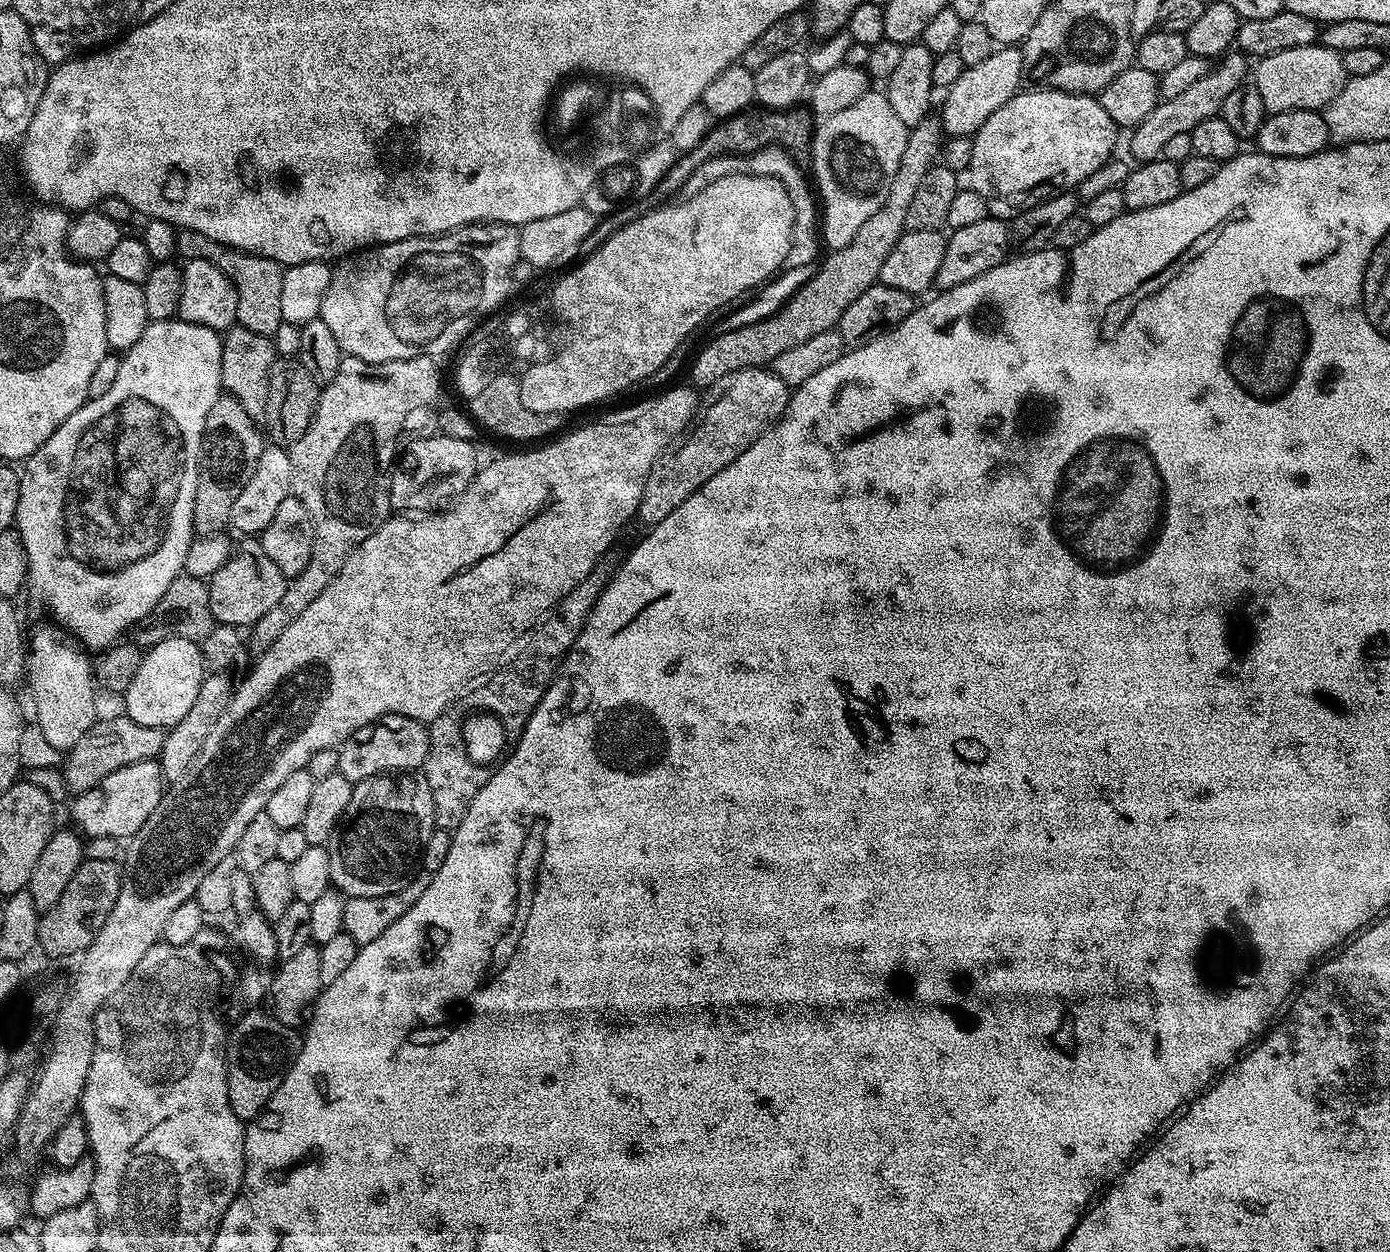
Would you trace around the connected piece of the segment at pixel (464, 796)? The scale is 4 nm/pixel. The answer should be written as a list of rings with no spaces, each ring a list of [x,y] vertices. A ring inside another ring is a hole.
[[[456,710],[438,714],[438,718],[427,725],[428,753],[424,759],[422,775],[426,778],[426,786],[430,786],[430,798],[434,798],[436,828],[454,830],[458,827],[462,818],[466,818],[466,810],[470,810],[470,802],[474,802],[474,794],[482,790],[489,777],[489,773],[481,765],[467,756],[461,725],[462,716]]]

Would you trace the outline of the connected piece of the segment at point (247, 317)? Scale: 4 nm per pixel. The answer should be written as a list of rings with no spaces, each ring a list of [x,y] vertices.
[[[189,228],[177,231],[176,256],[184,262],[205,260],[218,266],[218,270],[222,270],[222,274],[226,274],[226,278],[238,294],[236,324],[239,327],[271,338],[278,330],[278,326],[284,323],[282,318],[282,274],[285,265],[279,264],[277,260],[255,256],[249,252],[239,252],[236,248],[226,246],[222,242],[214,242],[214,238],[206,238],[206,234],[198,234]]]

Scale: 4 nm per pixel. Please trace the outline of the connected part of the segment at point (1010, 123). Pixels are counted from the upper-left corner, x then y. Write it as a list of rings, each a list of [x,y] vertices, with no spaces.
[[[1043,86],[1037,87],[1035,90],[1037,92],[1021,90],[1010,98],[1010,102],[1006,102],[1006,106],[998,106],[998,110],[994,110],[994,114],[990,114],[990,118],[986,118],[986,122],[982,122],[982,126],[972,137],[974,154],[970,154],[970,166],[966,173],[967,183],[975,192],[982,194],[989,213],[997,218],[1015,218],[1018,213],[1034,207],[1041,200],[1055,196],[1057,192],[1072,192],[1079,189],[1080,184],[1086,182],[1086,178],[1090,178],[1090,174],[1094,174],[1094,170],[1098,170],[1098,166],[1113,159],[1115,153],[1112,151],[1116,148],[1116,135],[1118,135],[1116,123],[1110,118],[1110,114],[1106,114],[1106,110],[1102,110],[1100,101],[1095,95],[1079,96],[1073,92],[1059,92],[1056,88]]]

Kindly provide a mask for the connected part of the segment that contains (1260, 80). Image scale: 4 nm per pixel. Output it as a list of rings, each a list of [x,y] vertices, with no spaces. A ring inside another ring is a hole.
[[[1319,42],[1310,46],[1294,46],[1294,50],[1278,50],[1278,54],[1259,57],[1254,64],[1254,86],[1268,114],[1286,110],[1320,112],[1338,98],[1342,86],[1349,79],[1340,53]]]

